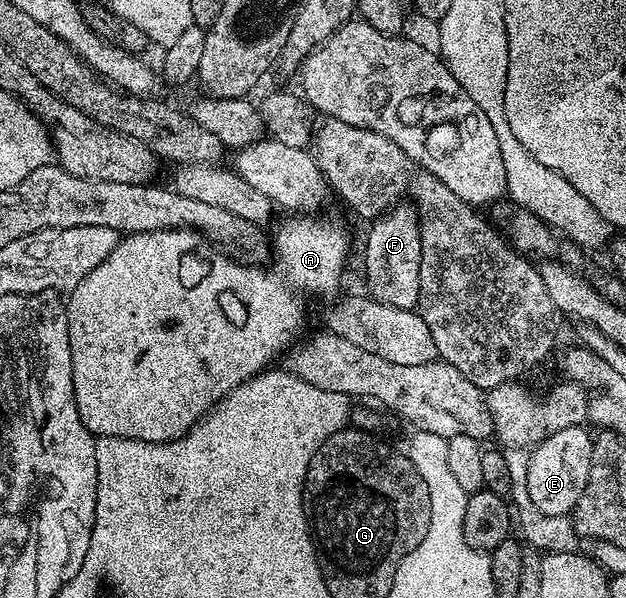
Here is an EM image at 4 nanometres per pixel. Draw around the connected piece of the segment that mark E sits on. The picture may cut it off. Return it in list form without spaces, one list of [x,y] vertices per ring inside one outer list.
[[[576,425],[563,427],[555,435],[544,437],[532,450],[527,467],[527,495],[530,501],[545,516],[569,517],[587,487],[587,475],[591,475],[593,437],[588,428]]]

